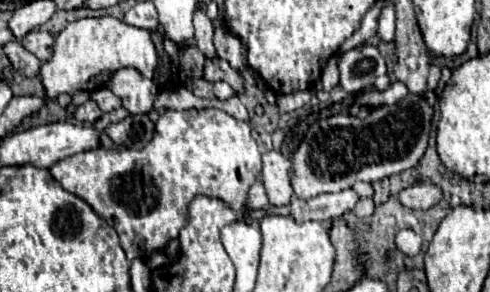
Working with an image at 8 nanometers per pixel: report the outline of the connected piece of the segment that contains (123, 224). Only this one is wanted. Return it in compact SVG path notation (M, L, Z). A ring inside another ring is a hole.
M218 108L206 110L166 110L158 122L154 138L142 150L128 148L96 148L80 154L72 154L56 162L50 172L60 186L82 200L86 200L94 212L104 218L120 236L120 244L128 260L142 258L152 250L164 250L168 240L178 238L178 232L186 224L188 204L194 196L216 196L228 202L234 210L244 210L246 194L262 170L258 144L250 134L250 126Z

